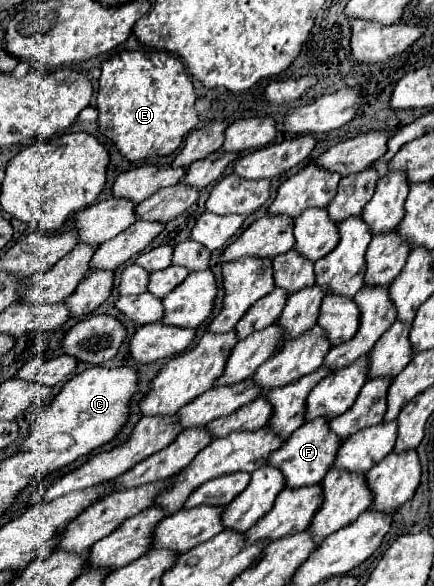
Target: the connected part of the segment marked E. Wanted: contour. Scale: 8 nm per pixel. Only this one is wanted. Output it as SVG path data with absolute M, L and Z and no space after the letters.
M122 51L102 63L100 87L96 95L98 131L108 137L128 161L142 161L152 155L172 155L198 123L194 101L194 85L184 65L174 55L162 51Z

